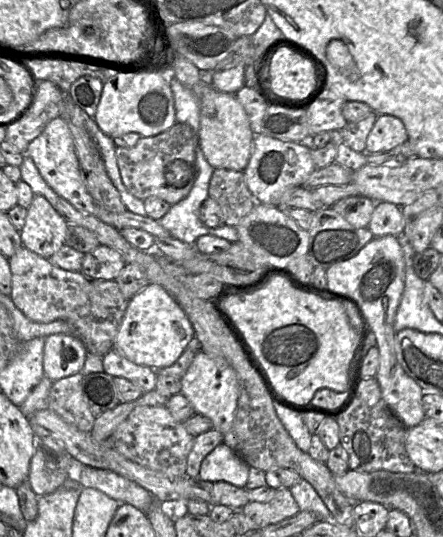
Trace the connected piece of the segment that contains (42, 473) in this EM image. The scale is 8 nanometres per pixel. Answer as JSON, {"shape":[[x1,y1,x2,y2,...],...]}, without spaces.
{"shape":[[40,442,30,461,28,482,39,496,59,489,68,479,67,471,59,464,57,457,45,449]]}

